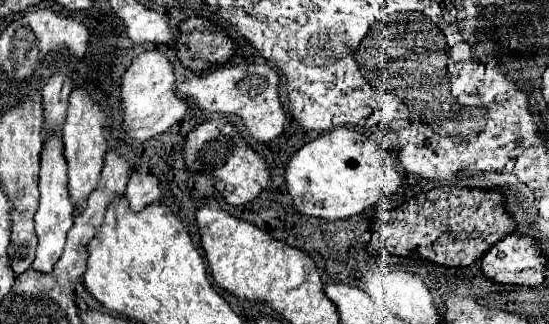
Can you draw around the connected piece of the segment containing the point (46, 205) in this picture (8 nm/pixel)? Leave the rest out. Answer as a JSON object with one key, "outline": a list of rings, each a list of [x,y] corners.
{"outline":[[[48,137],[44,143],[42,155],[40,155],[40,205],[34,215],[36,221],[36,235],[38,235],[38,247],[36,247],[36,259],[32,263],[34,271],[40,273],[52,273],[54,263],[60,259],[64,243],[66,243],[66,233],[72,225],[72,215],[74,207],[70,205],[70,197],[66,193],[66,161],[62,157],[62,139],[58,137]]]}

